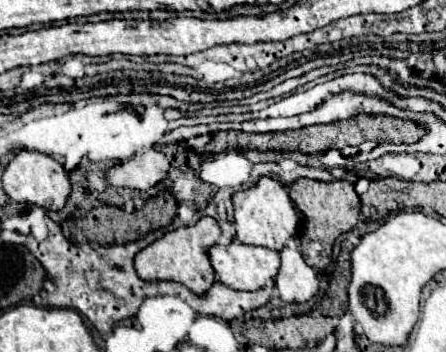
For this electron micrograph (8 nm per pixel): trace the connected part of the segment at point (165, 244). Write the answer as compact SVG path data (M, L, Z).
M203 217L193 227L181 227L157 239L135 257L135 269L145 281L179 281L193 293L207 293L215 283L215 271L209 263L209 247L219 243L221 229L213 217Z

